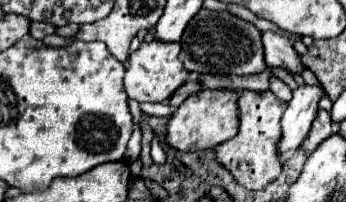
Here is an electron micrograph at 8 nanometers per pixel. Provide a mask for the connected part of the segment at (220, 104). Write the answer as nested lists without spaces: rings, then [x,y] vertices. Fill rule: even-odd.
[[[203,89],[201,93],[195,93],[187,97],[171,115],[167,123],[167,145],[177,151],[203,151],[213,149],[219,143],[235,137],[239,127],[237,117],[237,93],[233,91],[211,91]]]

